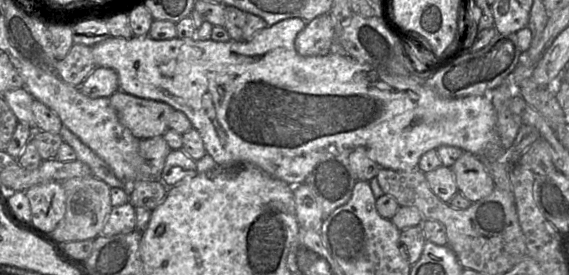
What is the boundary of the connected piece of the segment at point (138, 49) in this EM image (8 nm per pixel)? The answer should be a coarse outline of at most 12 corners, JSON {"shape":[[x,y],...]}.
{"shape":[[307,22],[243,41],[108,37],[119,90],[184,113],[217,166],[291,186],[327,149],[411,171],[496,142],[445,99]]}

